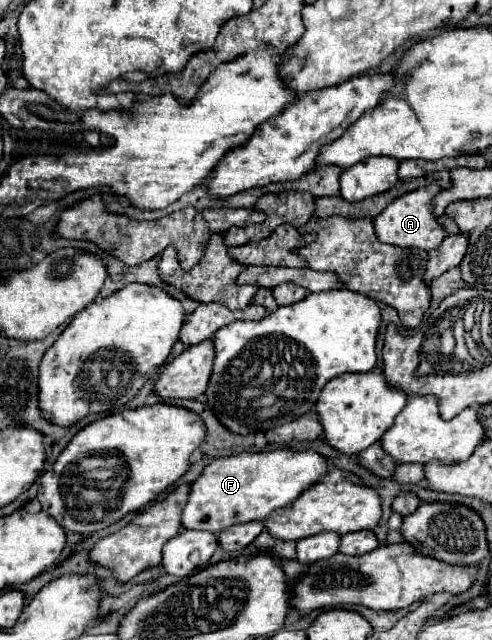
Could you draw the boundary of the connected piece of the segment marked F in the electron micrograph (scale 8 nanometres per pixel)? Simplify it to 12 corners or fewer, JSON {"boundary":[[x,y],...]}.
{"boundary":[[287,446],[217,458],[183,528],[265,520],[331,464]]}

